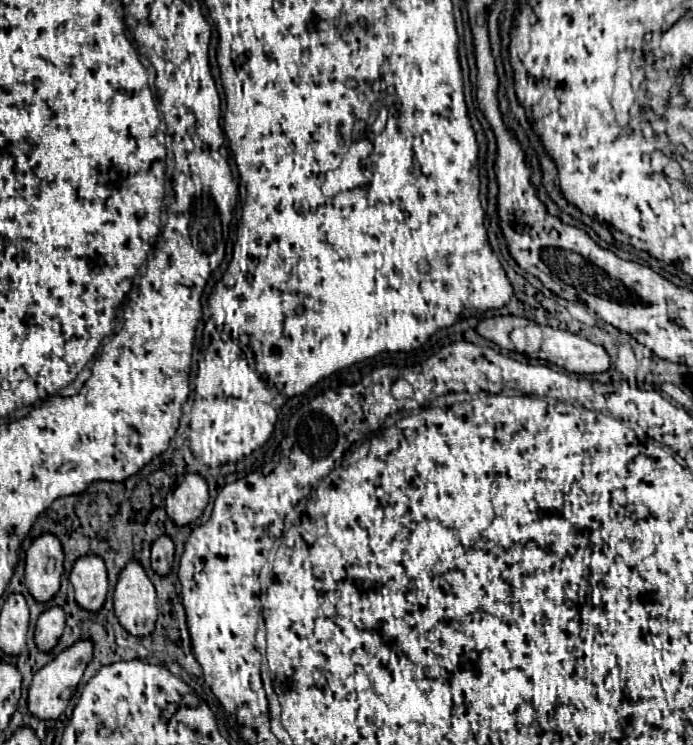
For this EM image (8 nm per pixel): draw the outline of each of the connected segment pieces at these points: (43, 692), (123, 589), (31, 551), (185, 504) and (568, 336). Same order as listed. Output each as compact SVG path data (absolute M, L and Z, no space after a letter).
M80 640L74 646L66 648L62 654L58 654L52 662L48 662L44 668L40 668L30 684L28 690L28 710L32 716L36 716L38 720L56 720L68 706L88 662L92 658L92 642L88 640Z
M130 562L118 576L114 590L118 622L132 636L150 636L158 616L156 590L138 562Z
M40 536L26 552L26 588L36 602L48 602L60 588L64 552L52 536Z
M182 474L176 488L166 496L166 514L176 526L198 520L208 504L208 484L198 474Z
M544 326L544 342L536 354L540 360L552 362L566 372L600 374L610 368L610 356L604 346L590 342L566 330Z

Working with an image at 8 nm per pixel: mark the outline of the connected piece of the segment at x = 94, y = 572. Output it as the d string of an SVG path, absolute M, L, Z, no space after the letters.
M84 556L84 560L76 560L70 572L70 584L74 586L76 604L86 612L98 612L108 594L106 566L100 556Z

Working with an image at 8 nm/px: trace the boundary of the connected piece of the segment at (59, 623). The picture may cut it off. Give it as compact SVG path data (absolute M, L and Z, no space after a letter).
M54 606L50 610L46 610L38 622L36 622L36 632L34 632L34 642L38 646L40 652L50 652L58 638L62 636L62 630L64 630L64 622L66 622L66 616L64 616L64 610Z

